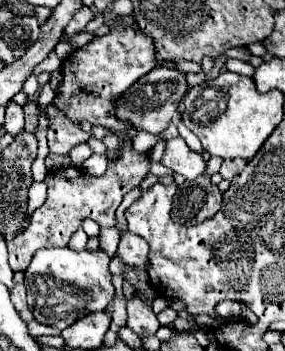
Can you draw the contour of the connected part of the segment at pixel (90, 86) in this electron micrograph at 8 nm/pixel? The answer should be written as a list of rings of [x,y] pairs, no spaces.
[[[115,20],[109,34],[95,36],[89,44],[73,50],[71,56],[63,60],[63,80],[53,104],[75,124],[91,122],[93,126],[109,128],[121,142],[133,140],[135,126],[115,116],[115,102],[131,88],[131,84],[135,84],[155,66],[155,40],[141,30],[125,26],[121,20]]]

